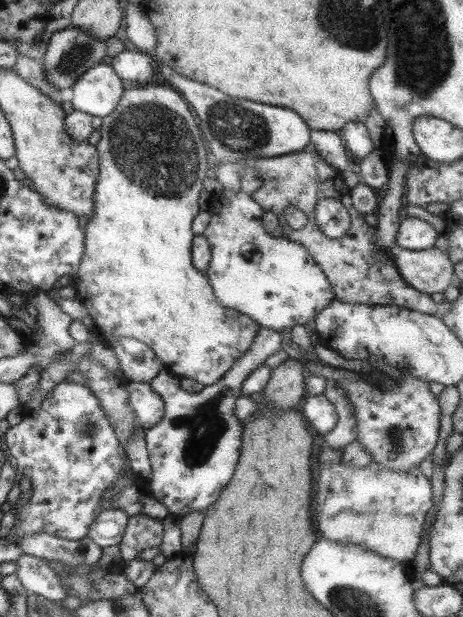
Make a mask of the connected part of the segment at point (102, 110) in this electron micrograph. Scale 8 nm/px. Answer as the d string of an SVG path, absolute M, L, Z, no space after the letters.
M105 64L94 65L83 72L70 87L73 91L71 107L101 118L113 112L124 92L121 80Z

